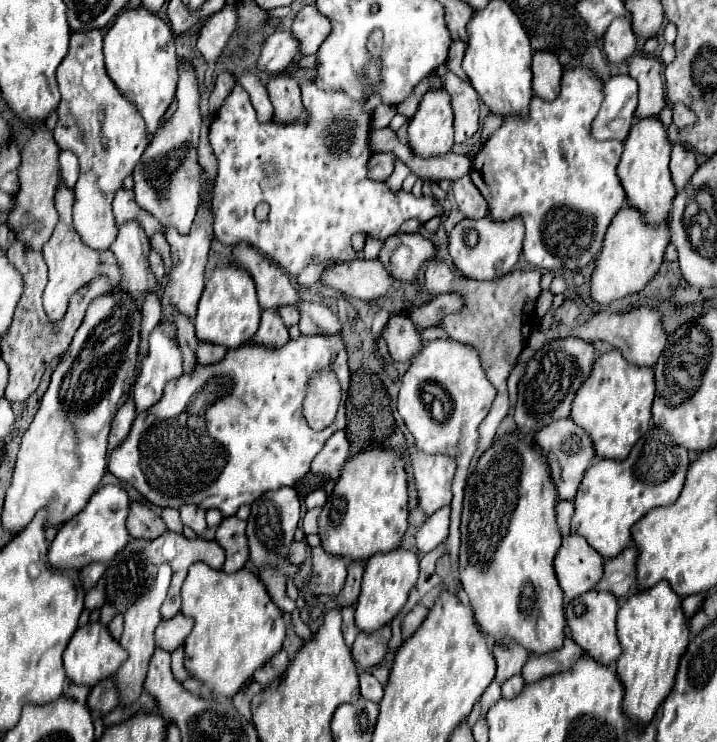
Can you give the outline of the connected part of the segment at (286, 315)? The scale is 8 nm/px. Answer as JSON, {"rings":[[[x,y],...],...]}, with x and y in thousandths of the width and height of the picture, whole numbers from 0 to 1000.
{"rings":[[[404,410],[404,412],[391,412],[393,415],[393,431],[399,439],[416,437],[418,431],[418,412],[416,410]]]}

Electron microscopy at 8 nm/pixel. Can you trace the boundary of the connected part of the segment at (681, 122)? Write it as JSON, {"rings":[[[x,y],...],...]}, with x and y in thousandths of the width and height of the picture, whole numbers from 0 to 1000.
{"rings":[[[943,140],[937,148],[940,148],[940,170],[943,170],[946,175],[971,167],[971,156],[968,156],[968,151],[962,151],[954,140]]]}

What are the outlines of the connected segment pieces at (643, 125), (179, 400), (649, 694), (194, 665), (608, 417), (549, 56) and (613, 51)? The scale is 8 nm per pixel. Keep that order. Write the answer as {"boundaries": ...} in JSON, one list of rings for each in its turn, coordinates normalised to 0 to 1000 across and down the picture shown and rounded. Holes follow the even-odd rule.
{"boundaries":[[[[895,159],[879,173],[876,186],[870,189],[870,205],[865,213],[865,221],[859,226],[859,235],[873,256],[876,275],[884,278],[898,288],[904,299],[923,299],[932,294],[937,267],[943,264],[943,253],[934,243],[934,202],[937,194],[929,183],[929,173],[918,159]]],[[[416,453],[413,458],[402,458],[396,466],[391,469],[374,469],[374,466],[363,466],[363,464],[354,464],[354,461],[343,461],[338,464],[335,469],[329,472],[318,472],[315,480],[301,488],[301,491],[290,491],[290,493],[282,493],[282,491],[273,491],[271,499],[265,504],[254,504],[251,509],[245,512],[237,512],[229,523],[229,531],[226,536],[209,547],[204,555],[195,555],[181,577],[181,585],[179,590],[162,601],[153,612],[153,620],[151,620],[151,636],[156,636],[165,647],[170,650],[179,650],[184,658],[190,658],[195,663],[195,668],[215,679],[215,682],[223,682],[223,685],[251,685],[257,679],[271,679],[271,682],[279,682],[285,687],[290,685],[304,685],[312,695],[324,695],[329,693],[329,687],[338,682],[338,679],[349,679],[354,677],[365,663],[374,663],[374,660],[388,660],[388,658],[396,658],[396,655],[413,655],[413,650],[418,650],[430,636],[432,636],[432,623],[435,617],[449,606],[452,596],[471,580],[480,580],[483,574],[483,561],[480,561],[480,542],[483,542],[483,526],[488,520],[488,499],[485,499],[485,482],[483,482],[483,469],[480,469],[480,461],[477,461],[477,453]],[[460,474],[469,474],[469,485],[460,488]],[[446,499],[463,499],[477,520],[477,542],[474,542],[474,553],[469,558],[469,566],[446,580],[446,582],[438,582],[435,577],[430,577],[424,561],[421,561],[421,542],[427,536],[427,528],[430,528],[430,515],[432,509],[446,501]]],[[[923,782],[907,795],[881,801],[865,817],[859,846],[862,846],[862,863],[868,868],[868,884],[859,892],[859,906],[873,927],[870,960],[890,978],[895,978],[901,970],[907,970],[907,965],[912,965],[915,954],[940,925],[946,889],[962,857],[957,844],[957,830],[951,825],[948,806],[940,803],[934,787]]],[[[285,757],[268,760],[254,790],[254,827],[271,836],[271,846],[257,868],[257,898],[301,938],[326,938],[354,903],[393,873],[399,857],[391,819],[377,809],[363,779],[346,765],[315,774],[296,768]]],[[[851,472],[831,485],[826,504],[806,526],[795,563],[823,585],[834,617],[870,620],[890,590],[907,577],[914,531],[909,496],[884,493],[873,488],[862,472]]],[[[762,67],[745,70],[745,75],[742,75],[742,102],[745,102],[742,105],[745,129],[764,135],[764,137],[778,132],[784,89],[770,70],[762,70]]],[[[876,24],[856,27],[848,35],[840,57],[842,57],[842,70],[851,84],[862,86],[862,84],[876,81],[887,67],[887,46],[881,40],[879,27]]]]}

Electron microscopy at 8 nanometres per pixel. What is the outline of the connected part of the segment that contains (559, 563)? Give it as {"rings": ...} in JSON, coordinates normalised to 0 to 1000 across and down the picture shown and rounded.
{"rings":[[[781,674],[775,685],[778,685],[778,712],[781,712],[781,720],[784,720],[784,736],[781,736],[781,741],[778,741],[775,752],[773,752],[773,771],[775,771],[778,787],[781,787],[784,798],[787,798],[787,811],[792,814],[803,803],[817,801],[817,798],[831,792],[831,787],[840,779],[842,752],[812,722],[803,722],[798,717],[795,701],[798,701],[798,693],[801,693],[801,679]]]}

